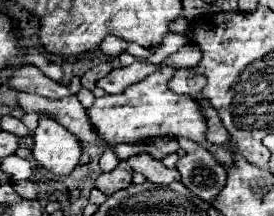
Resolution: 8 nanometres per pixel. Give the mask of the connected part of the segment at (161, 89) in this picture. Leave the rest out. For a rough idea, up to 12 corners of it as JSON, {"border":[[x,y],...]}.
{"border":[[166,66],[96,98],[90,122],[108,144],[188,138],[226,168],[234,152],[206,138],[206,114],[168,88]]}

